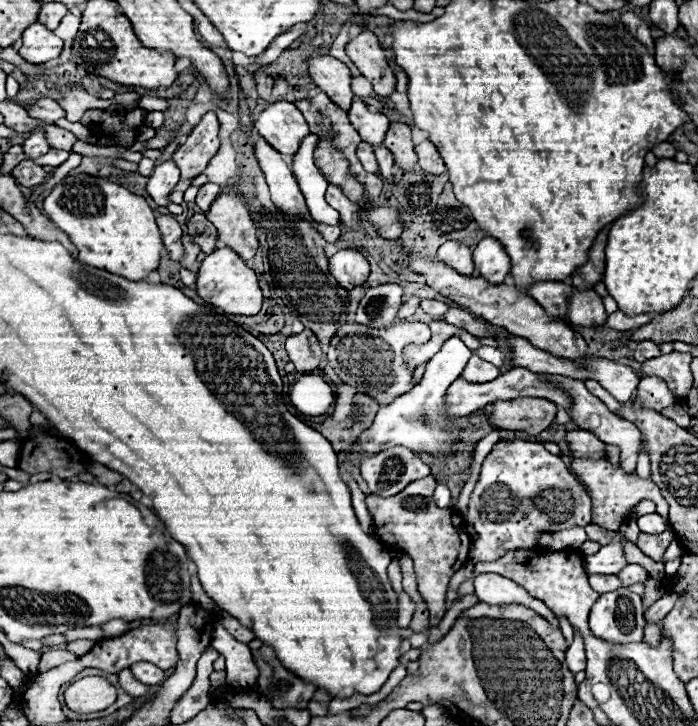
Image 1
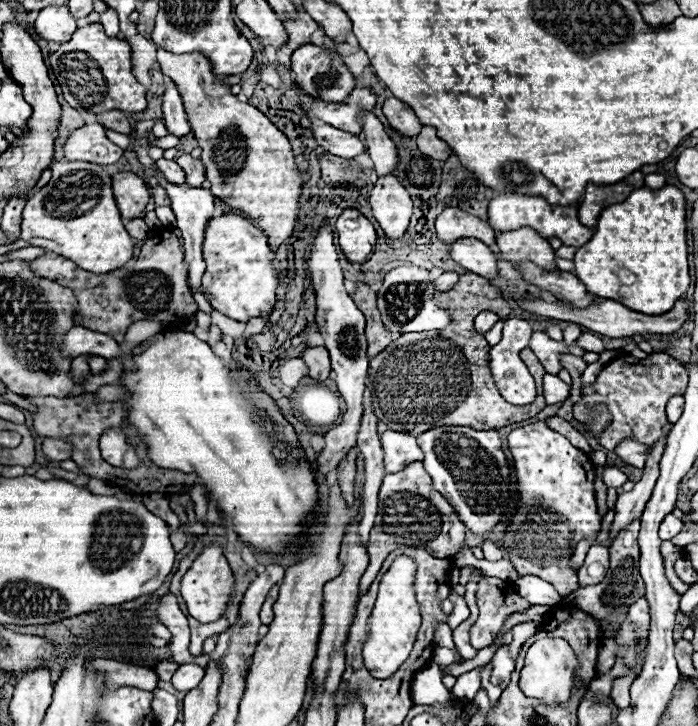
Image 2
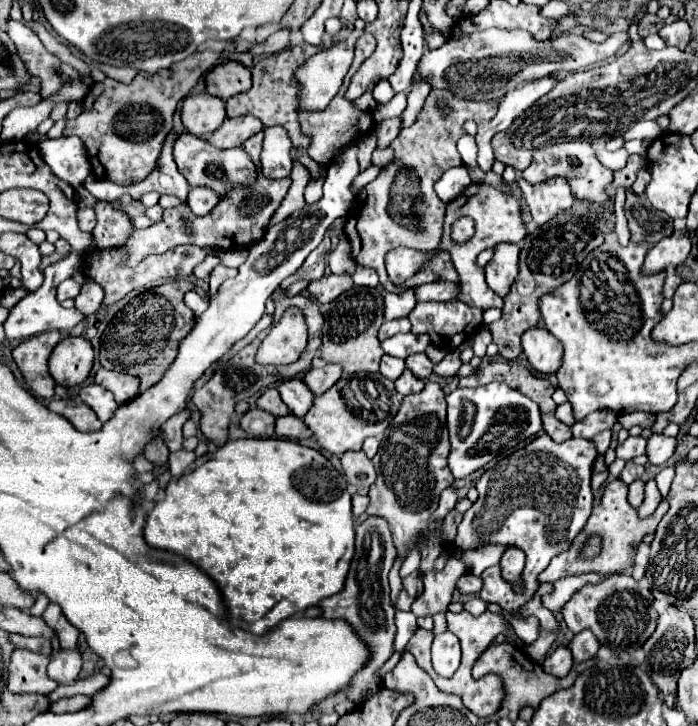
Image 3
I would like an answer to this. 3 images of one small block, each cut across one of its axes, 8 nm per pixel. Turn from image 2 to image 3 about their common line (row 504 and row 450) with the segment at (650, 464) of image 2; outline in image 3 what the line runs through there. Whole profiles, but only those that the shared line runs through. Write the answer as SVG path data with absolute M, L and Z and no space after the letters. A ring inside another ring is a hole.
M628 436L628 438L616 448L616 456L622 458L622 460L632 460L632 458L644 454L644 452L646 452L646 438L642 438L642 436L638 436L638 438Z

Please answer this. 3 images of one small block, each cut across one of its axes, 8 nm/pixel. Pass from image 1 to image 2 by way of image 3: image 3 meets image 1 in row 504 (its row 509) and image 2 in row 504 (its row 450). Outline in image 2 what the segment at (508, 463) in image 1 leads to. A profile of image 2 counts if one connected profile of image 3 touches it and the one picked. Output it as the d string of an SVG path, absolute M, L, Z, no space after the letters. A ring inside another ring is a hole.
M542 420L512 430L508 434L508 448L518 476L516 480L518 510L516 514L512 514L512 520L508 520L506 528L498 536L502 550L510 554L504 558L510 560L518 576L532 574L532 576L544 578L556 584L556 590L560 590L560 596L566 596L572 590L576 590L576 570L570 566L570 558L574 556L574 550L576 550L576 540L594 536L600 530L600 516L598 516L596 496L594 496L594 464L582 450L574 448L568 442L568 438L548 428L546 422Z

